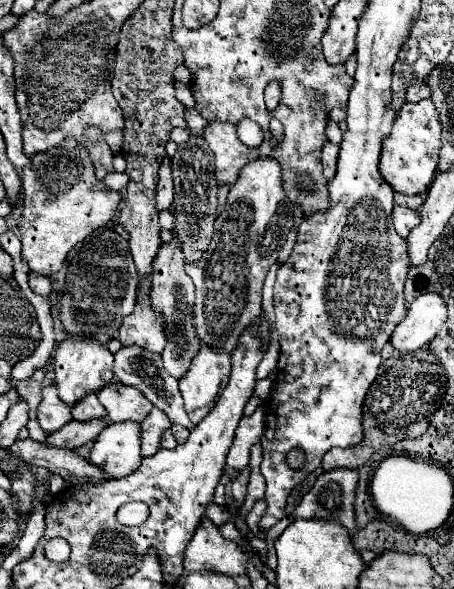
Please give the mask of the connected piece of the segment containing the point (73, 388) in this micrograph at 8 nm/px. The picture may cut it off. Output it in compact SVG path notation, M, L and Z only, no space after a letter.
M66 337L64 343L54 353L54 371L56 371L56 387L60 399L72 407L80 399L84 399L90 393L98 393L100 387L106 387L112 377L112 353L96 343L96 339L78 339L78 337Z

